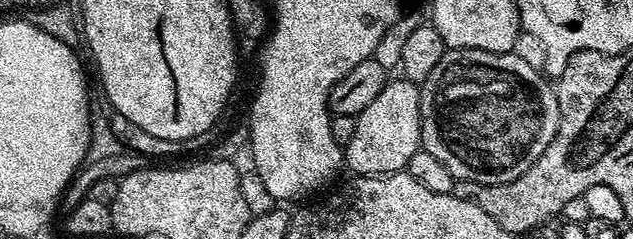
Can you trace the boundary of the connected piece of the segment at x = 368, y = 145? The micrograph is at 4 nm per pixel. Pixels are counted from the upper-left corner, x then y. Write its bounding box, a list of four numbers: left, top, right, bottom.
[345,79,423,177]

